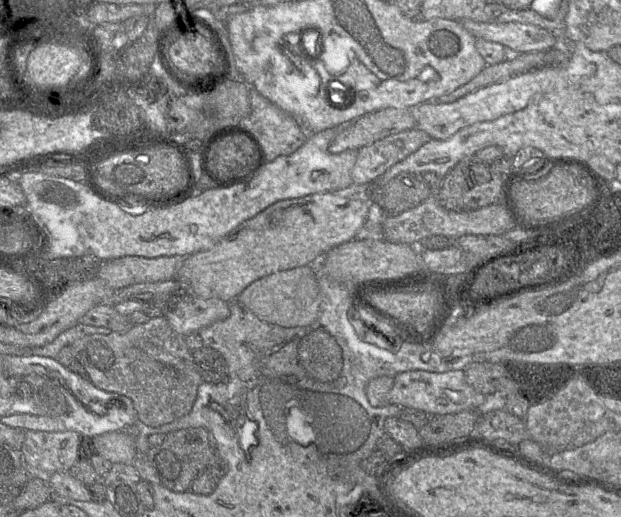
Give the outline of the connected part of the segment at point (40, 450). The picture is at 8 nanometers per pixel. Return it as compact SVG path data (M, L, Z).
M25 431L21 446L31 477L44 477L69 469L83 457L80 453L82 436L73 431Z

